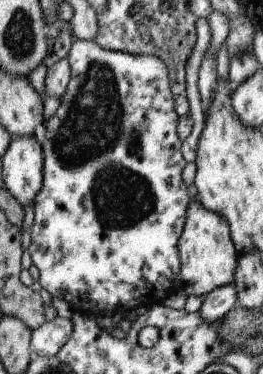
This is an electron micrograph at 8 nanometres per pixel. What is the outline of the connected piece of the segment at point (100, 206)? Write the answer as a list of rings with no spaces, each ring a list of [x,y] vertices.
[[[74,39],[72,49],[67,57],[71,67],[70,78],[65,94],[61,97],[60,106],[54,116],[45,122],[46,136],[41,143],[43,155],[43,182],[39,194],[34,200],[34,224],[30,236],[28,253],[32,263],[40,271],[40,285],[47,297],[57,297],[74,307],[80,298],[94,298],[96,306],[112,306],[123,315],[132,308],[151,307],[162,304],[166,297],[182,289],[179,278],[180,260],[177,248],[187,218],[190,199],[187,187],[182,180],[182,172],[187,162],[181,152],[180,138],[177,136],[179,117],[174,109],[174,100],[168,84],[167,67],[160,58],[153,55],[132,55],[119,51],[102,49],[94,41]]]

